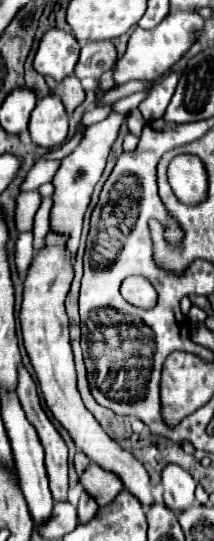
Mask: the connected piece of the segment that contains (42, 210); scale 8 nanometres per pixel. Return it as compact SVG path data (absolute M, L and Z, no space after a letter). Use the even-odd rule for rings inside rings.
M42 194L42 202L38 212L36 212L36 218L34 218L34 248L40 250L42 244L44 244L44 236L46 232L50 230L50 210L53 205L51 197L46 197Z

